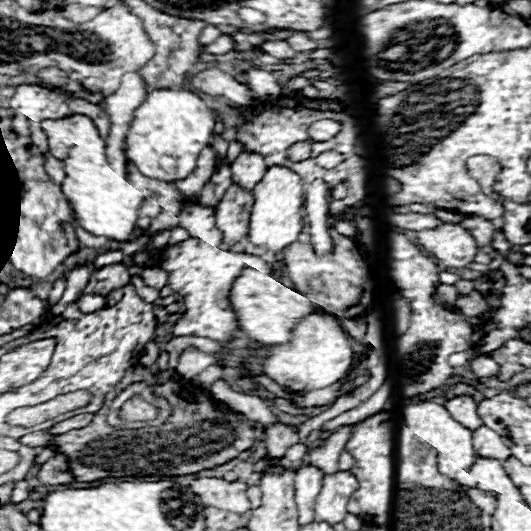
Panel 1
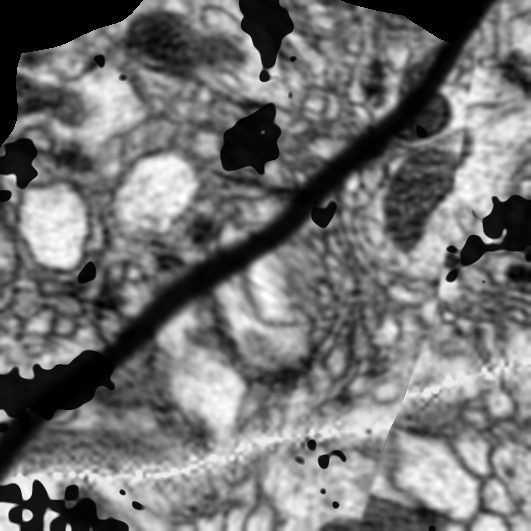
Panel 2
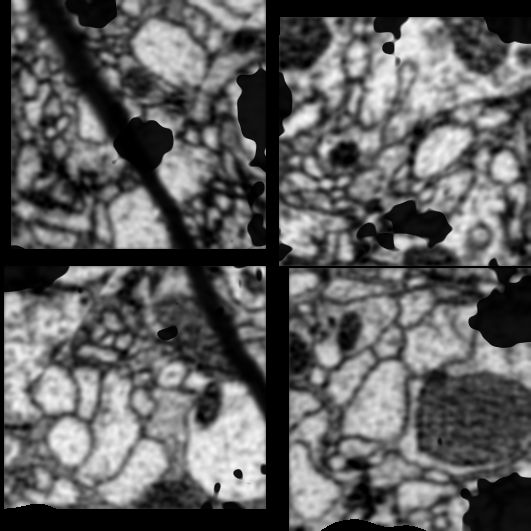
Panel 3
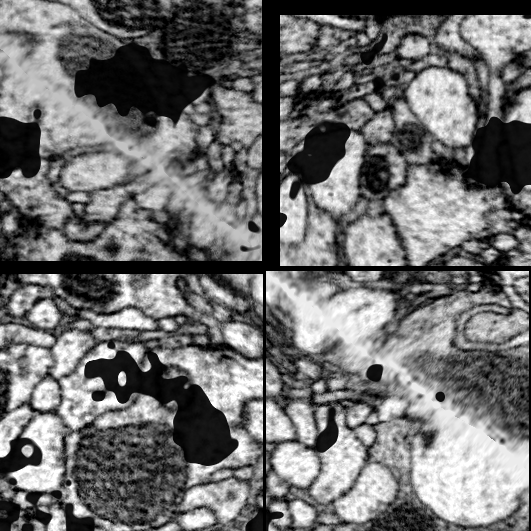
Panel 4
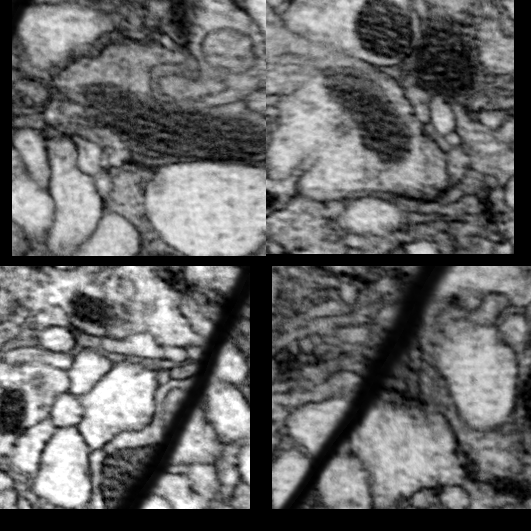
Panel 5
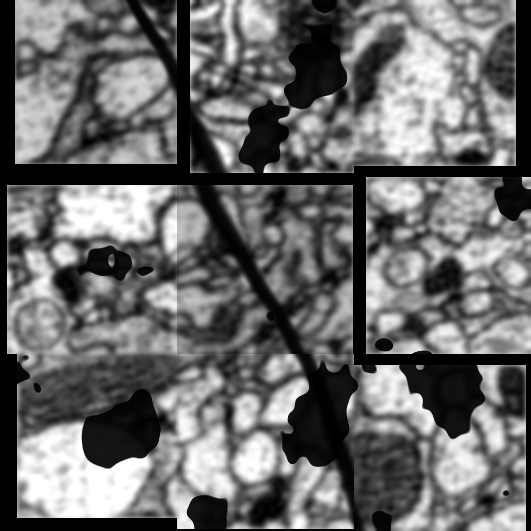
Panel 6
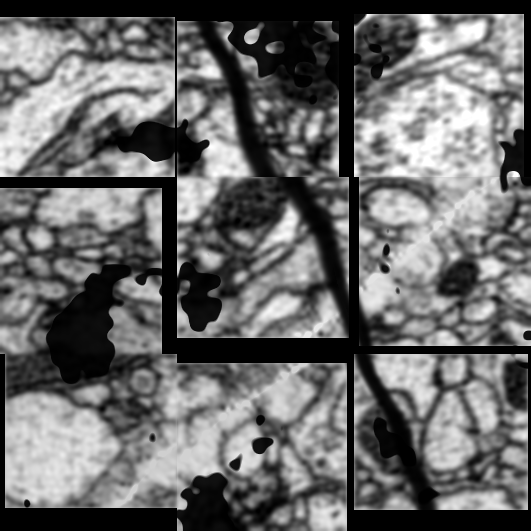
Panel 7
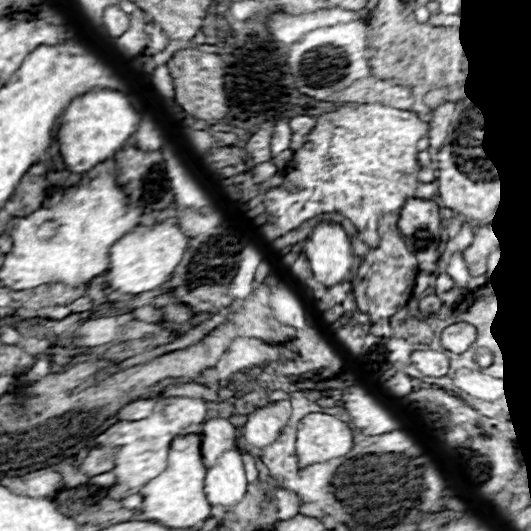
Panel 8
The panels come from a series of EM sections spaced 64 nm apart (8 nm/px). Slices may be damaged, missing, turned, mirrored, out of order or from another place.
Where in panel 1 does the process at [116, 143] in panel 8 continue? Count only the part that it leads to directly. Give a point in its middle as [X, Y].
[165, 142]

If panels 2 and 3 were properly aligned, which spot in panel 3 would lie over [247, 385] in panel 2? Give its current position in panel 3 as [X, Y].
[107, 208]

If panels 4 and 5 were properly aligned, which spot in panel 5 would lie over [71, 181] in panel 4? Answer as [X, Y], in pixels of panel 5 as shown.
[343, 224]

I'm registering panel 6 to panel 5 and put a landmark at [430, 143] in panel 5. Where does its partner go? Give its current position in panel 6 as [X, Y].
[341, 110]

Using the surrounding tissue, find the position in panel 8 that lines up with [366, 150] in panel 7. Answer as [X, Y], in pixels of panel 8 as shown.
[320, 162]

